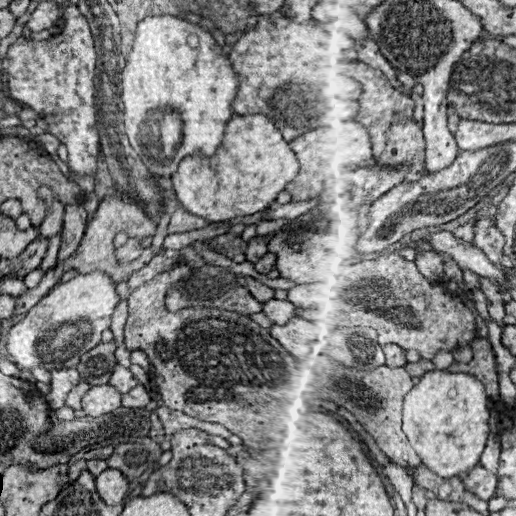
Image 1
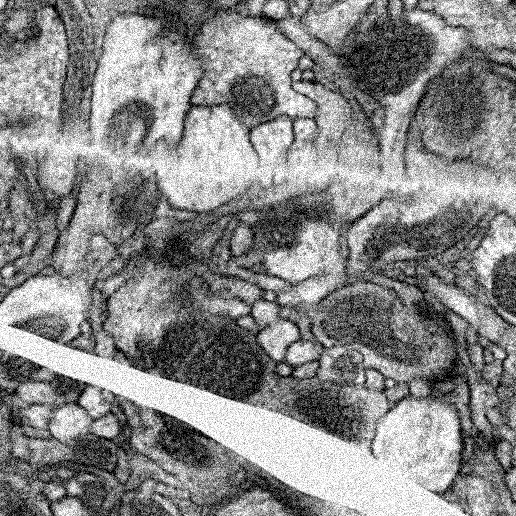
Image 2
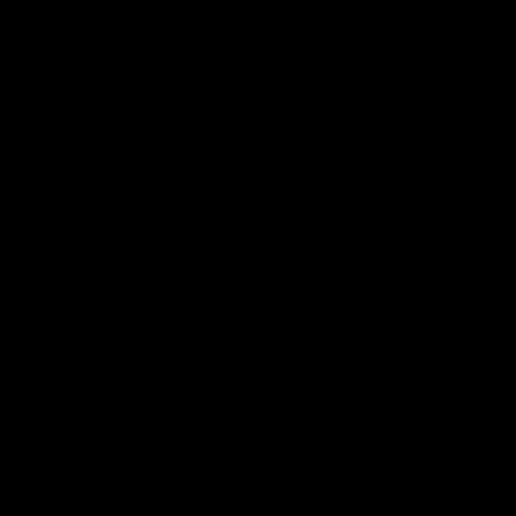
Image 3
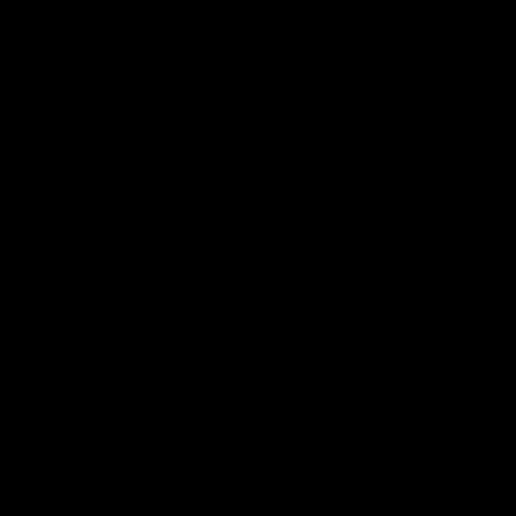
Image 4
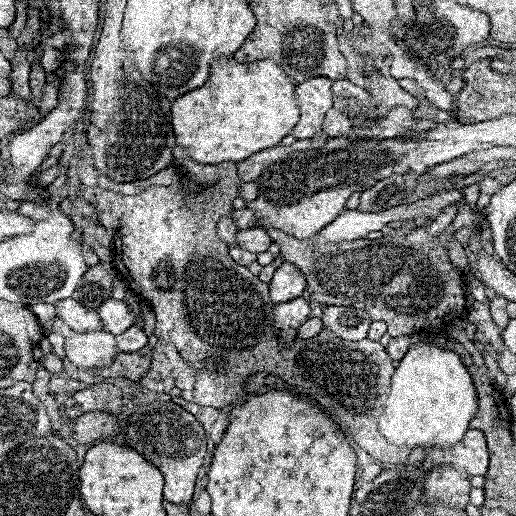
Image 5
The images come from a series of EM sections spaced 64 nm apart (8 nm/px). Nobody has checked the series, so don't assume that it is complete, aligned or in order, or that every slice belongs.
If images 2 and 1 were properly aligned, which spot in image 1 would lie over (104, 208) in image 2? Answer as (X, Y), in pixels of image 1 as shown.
(128, 206)

